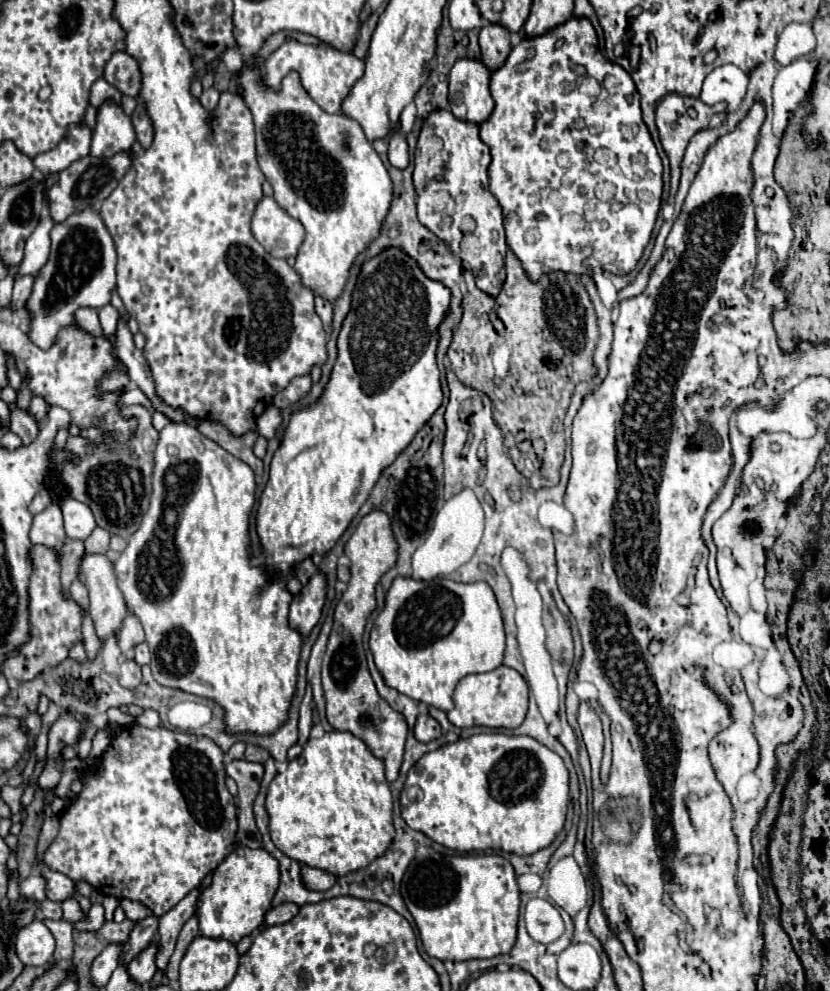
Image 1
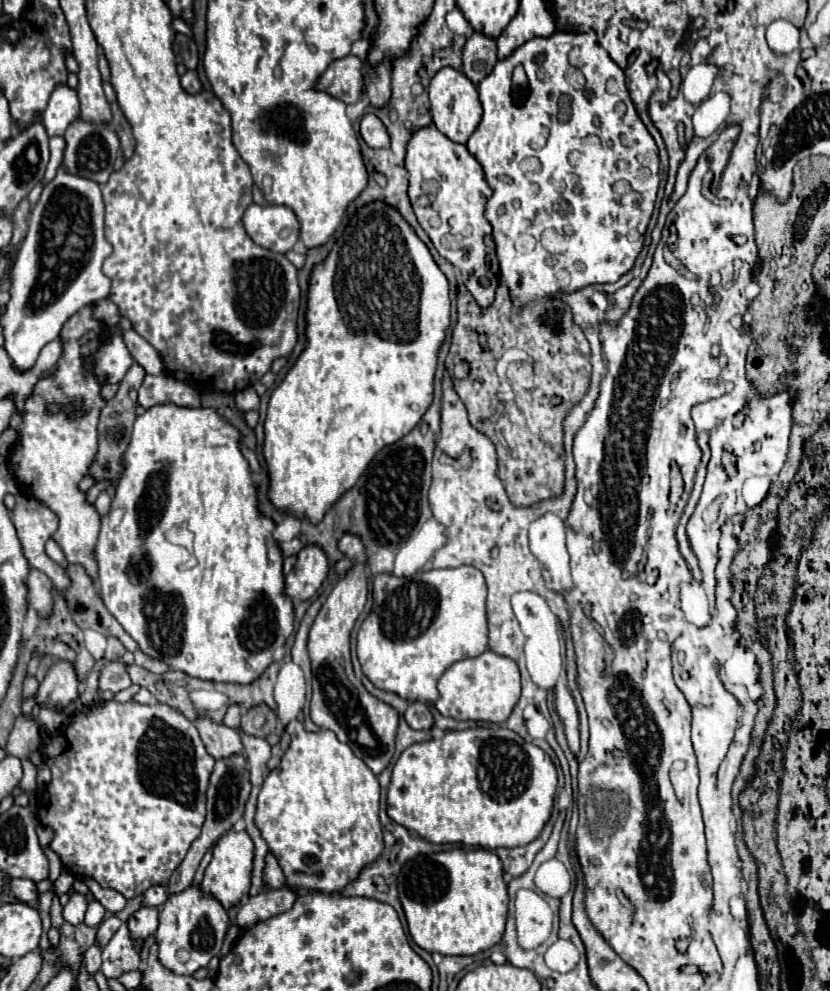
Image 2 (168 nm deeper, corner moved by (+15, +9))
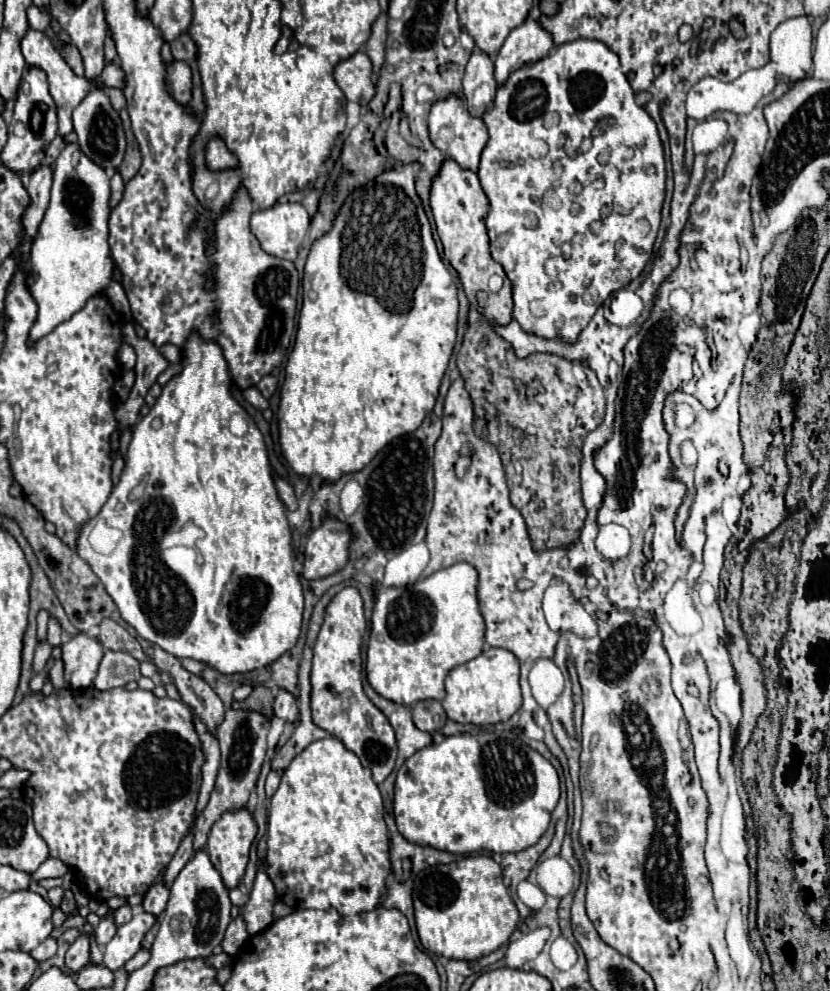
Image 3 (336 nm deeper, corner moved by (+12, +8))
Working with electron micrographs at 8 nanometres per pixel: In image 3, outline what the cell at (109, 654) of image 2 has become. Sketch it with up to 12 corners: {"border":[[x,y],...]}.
{"border":[[116,621],[100,623],[100,643],[146,661],[140,643]]}

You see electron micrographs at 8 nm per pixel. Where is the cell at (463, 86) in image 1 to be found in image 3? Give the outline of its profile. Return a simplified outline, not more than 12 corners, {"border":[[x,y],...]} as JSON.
{"border":[[464,97],[434,101],[432,143],[464,169],[478,169],[488,141]]}

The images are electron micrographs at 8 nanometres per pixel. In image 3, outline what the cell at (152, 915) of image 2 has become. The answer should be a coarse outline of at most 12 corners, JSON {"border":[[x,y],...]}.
{"border":[[162,883],[150,887],[142,909],[160,917],[168,903],[168,889]]}

